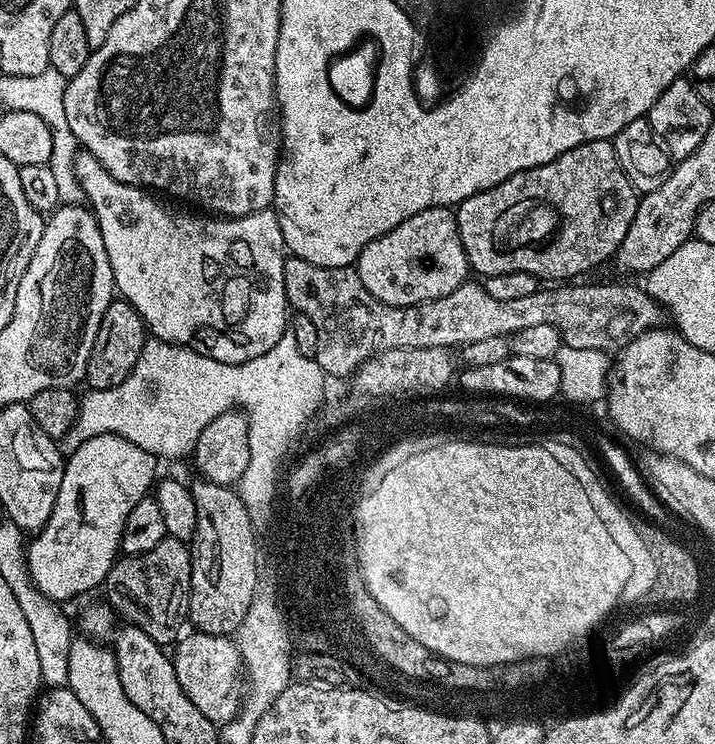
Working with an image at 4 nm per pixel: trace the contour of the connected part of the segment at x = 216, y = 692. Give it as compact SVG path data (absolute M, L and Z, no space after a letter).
M195 630L189 631L189 633L189 636L187 634L181 635L175 641L174 649L176 648L176 652L171 653L174 674L178 674L178 686L182 686L182 690L186 690L186 698L190 698L190 702L194 702L194 706L198 706L198 710L202 710L202 714L206 714L206 718L210 718L212 724L223 726L230 723L232 717L240 711L242 703L240 649L226 636L215 636Z

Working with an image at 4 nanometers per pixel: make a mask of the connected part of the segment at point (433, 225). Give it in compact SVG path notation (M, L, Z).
M451 207L427 208L414 214L414 218L406 218L406 222L367 244L354 267L362 278L362 286L390 306L410 306L442 298L458 290L470 276L466 250Z

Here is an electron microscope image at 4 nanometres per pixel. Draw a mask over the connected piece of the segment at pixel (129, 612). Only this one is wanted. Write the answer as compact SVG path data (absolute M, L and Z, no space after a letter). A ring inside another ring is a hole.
M167 535L162 542L158 542L158 546L154 546L154 550L133 556L121 555L104 579L103 599L121 621L150 634L158 645L171 645L181 635L180 623L185 623L188 614L191 569L189 545Z

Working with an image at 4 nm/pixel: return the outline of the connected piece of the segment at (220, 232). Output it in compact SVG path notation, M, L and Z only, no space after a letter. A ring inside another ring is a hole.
M83 150L77 151L75 166L76 179L80 182L80 189L84 191L87 207L95 216L96 221L100 223L102 242L106 246L106 254L110 258L110 270L115 291L127 300L130 306L134 306L134 310L138 310L138 314L144 320L145 329L155 339L165 340L171 344L181 344L183 348L192 348L198 354L202 354L206 358L214 358L223 364L241 364L250 362L250 358L258 358L262 354L266 354L266 350L270 350L270 346L274 346L274 342L278 342L278 338L282 338L285 332L289 331L290 305L286 298L286 286L284 285L286 249L280 220L272 208L231 218L217 218L212 214L191 216L188 212L175 212L174 209L167 208L163 204L165 201L157 198L151 191L118 182L118 178L111 176L102 166L102 162L98 162L98 158L94 158L94 154Z

